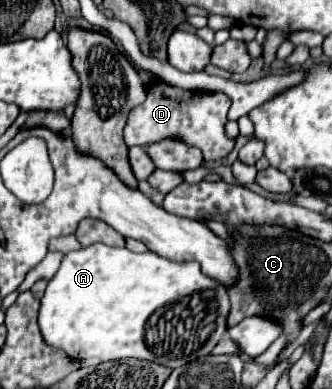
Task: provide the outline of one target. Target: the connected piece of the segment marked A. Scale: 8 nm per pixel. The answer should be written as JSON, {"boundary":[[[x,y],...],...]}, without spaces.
{"boundary":[[[94,244],[78,252],[68,252],[62,258],[56,276],[44,292],[38,324],[44,340],[54,348],[62,348],[72,360],[100,358],[108,362],[138,358],[174,370],[212,352],[226,334],[228,312],[230,300],[226,286],[202,274],[198,262],[174,262],[154,252],[134,254],[128,248]]]}

